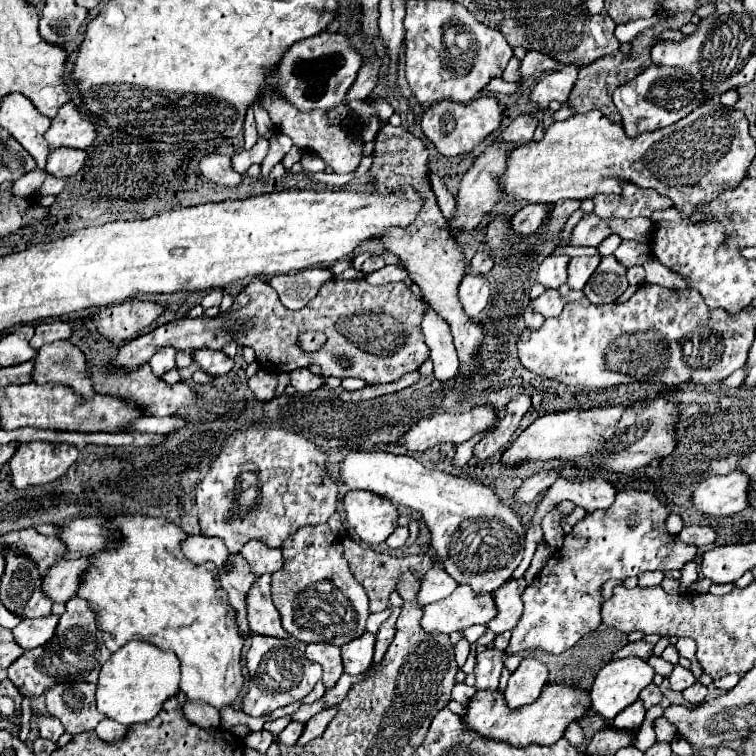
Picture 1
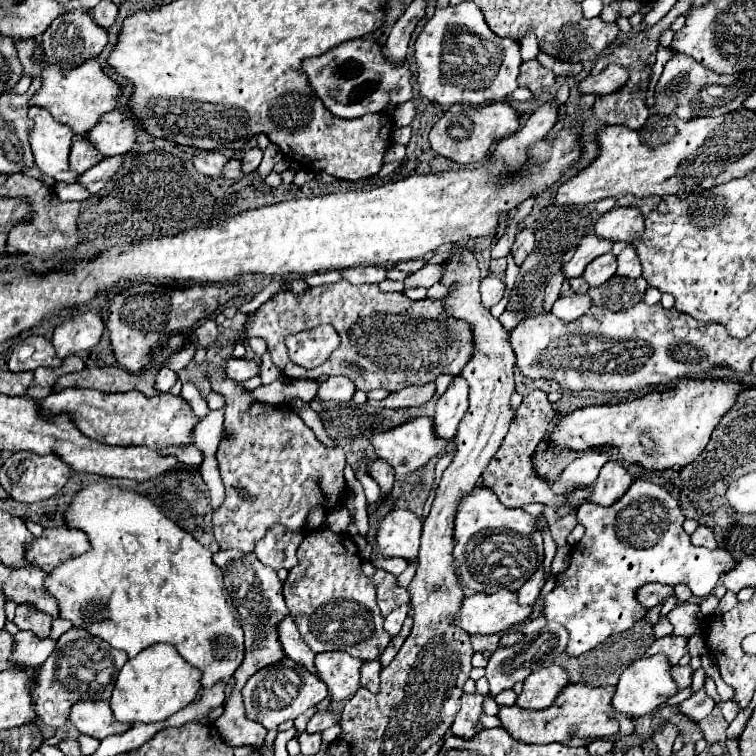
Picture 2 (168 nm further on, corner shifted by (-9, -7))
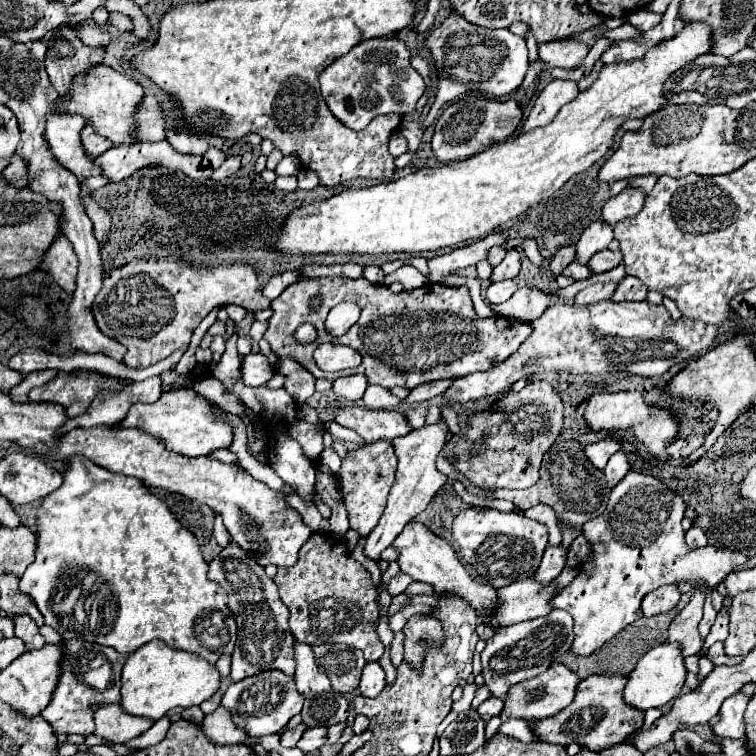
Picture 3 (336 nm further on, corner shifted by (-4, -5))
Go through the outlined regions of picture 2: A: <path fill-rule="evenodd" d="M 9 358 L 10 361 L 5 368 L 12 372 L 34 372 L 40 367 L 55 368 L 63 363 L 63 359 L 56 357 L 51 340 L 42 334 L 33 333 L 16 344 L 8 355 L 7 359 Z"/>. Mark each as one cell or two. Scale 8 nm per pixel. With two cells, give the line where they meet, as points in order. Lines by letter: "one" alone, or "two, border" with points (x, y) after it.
A: one

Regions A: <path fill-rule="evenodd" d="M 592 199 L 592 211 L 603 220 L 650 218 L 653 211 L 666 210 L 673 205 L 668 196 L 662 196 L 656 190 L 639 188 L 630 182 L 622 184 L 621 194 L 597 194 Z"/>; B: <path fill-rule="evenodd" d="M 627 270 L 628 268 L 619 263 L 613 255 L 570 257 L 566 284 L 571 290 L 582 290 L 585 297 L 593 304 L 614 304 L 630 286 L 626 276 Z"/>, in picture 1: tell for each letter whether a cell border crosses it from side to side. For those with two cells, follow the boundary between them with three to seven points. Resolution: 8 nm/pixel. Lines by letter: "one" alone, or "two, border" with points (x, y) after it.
A: one
B: two, border (602, 257), (588, 277), (582, 290)

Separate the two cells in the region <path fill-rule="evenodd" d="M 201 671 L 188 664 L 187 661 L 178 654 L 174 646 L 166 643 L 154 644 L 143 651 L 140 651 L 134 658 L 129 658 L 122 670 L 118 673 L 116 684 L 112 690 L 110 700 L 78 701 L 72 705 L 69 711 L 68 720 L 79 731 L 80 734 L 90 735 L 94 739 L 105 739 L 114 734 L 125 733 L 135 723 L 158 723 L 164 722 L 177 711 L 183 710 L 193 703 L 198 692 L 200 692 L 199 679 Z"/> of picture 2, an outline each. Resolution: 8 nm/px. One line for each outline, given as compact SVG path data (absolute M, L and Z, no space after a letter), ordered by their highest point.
M166 643L154 644L143 651L140 651L134 658L129 658L122 670L118 673L116 684L112 690L109 704L115 719L121 723L158 723L164 722L177 711L183 710L193 703L198 692L200 692L199 679L201 671L188 664L187 661L178 654L174 646Z
M109 700L78 701L70 708L67 721L80 734L90 735L98 740L125 733L131 727L131 724L115 719Z

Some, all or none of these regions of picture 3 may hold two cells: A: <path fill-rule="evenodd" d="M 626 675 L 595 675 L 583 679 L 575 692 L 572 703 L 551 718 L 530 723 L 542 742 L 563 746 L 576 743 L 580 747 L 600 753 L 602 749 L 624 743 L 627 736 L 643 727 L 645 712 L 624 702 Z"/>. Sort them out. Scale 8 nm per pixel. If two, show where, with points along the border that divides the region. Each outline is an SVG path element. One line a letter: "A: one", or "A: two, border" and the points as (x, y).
A: one

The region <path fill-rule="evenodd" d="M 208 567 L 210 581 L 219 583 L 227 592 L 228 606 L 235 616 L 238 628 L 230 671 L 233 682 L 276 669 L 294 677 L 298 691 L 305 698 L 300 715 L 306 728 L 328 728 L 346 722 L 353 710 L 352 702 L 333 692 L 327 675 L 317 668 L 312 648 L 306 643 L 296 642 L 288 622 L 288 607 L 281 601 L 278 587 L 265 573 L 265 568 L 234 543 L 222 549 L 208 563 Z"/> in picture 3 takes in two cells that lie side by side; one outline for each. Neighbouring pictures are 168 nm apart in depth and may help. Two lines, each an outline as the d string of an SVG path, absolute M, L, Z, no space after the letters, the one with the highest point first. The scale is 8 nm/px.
M234 543L222 549L208 563L208 567L210 581L219 583L227 592L228 606L238 628L230 671L233 682L272 669L294 677L296 662L293 648L296 640L288 622L290 612L280 599L277 585L265 573L265 568Z
M295 642L293 650L296 662L295 684L298 691L305 698L302 711L300 712L303 724L306 728L311 729L319 726L328 728L331 725L346 722L349 713L353 710L352 702L333 692L327 675L317 668L312 648L309 645Z

